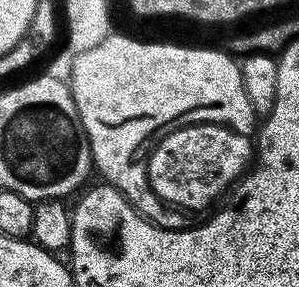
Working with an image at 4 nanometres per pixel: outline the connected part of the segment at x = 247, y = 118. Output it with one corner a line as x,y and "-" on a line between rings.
111,33
100,44
96,44
96,48
88,48
83,54
74,55
74,63
72,64
72,72
68,79
70,94
74,97
74,103
78,109
78,115
82,121
82,127
86,133
86,139
90,145
90,157
92,166
95,171
98,170
103,174
105,181
109,185
116,187
120,193
126,197
138,209
139,214
143,214
149,222
154,222
158,226
163,226
166,230
185,230
191,226
197,226
200,222
200,216
207,213
207,206
184,206
180,202
164,202
162,206
158,204
160,196
154,196
150,186
148,186
148,174
146,170
150,170
150,156
158,154
158,150
162,148
162,144
166,142
168,134
172,134
174,130
190,130
196,128
200,132
205,132
207,128
221,128
222,132
230,132
232,136
248,136
254,138
256,134
256,115
252,104
248,100
248,92
244,92
244,80
242,79
242,67
229,53
221,54
218,50
205,50
202,46
173,46
170,42
141,42
138,38
129,38
126,34

